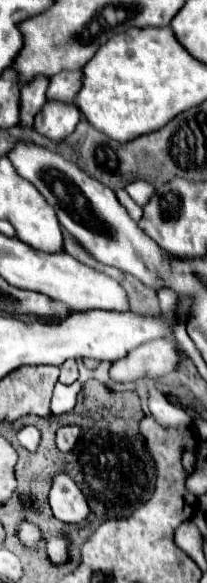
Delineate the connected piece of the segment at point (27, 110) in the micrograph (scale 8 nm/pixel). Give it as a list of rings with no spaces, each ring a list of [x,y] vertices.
[[[36,77],[32,83],[22,87],[22,91],[20,91],[20,121],[18,121],[20,127],[32,127],[34,125],[36,113],[46,103],[48,83],[50,81],[44,77]]]

